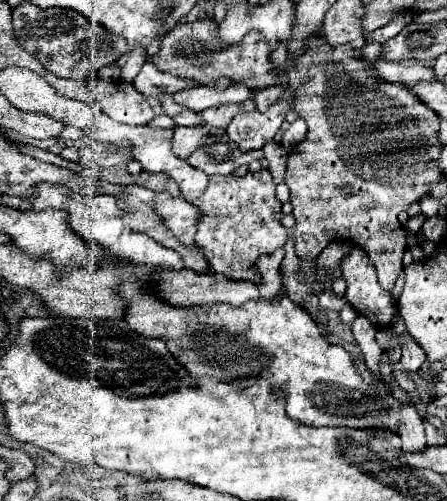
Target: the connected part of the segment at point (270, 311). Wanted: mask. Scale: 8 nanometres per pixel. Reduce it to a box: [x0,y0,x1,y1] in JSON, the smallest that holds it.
[119,255,399,431]

